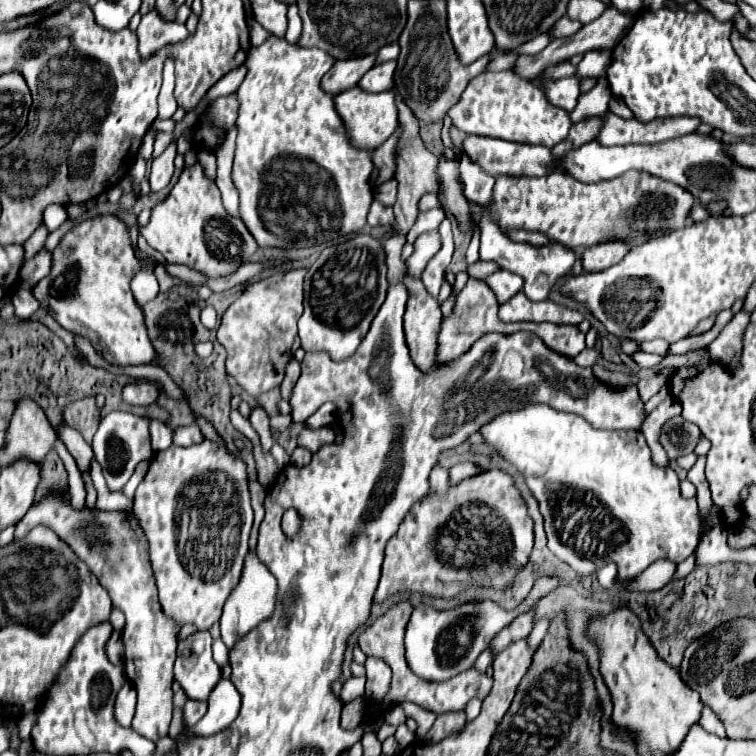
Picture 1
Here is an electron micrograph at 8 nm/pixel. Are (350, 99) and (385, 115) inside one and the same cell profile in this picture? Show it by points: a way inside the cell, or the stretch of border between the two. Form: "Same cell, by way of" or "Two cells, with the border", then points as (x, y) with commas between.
Same cell, by way of (388, 110)

